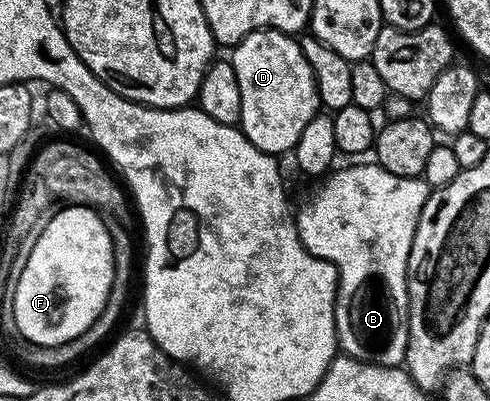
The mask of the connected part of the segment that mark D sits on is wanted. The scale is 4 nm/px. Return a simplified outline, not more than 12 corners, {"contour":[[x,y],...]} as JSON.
{"contour":[[252,31],[231,48],[238,126],[291,152],[321,110],[299,42]]}

